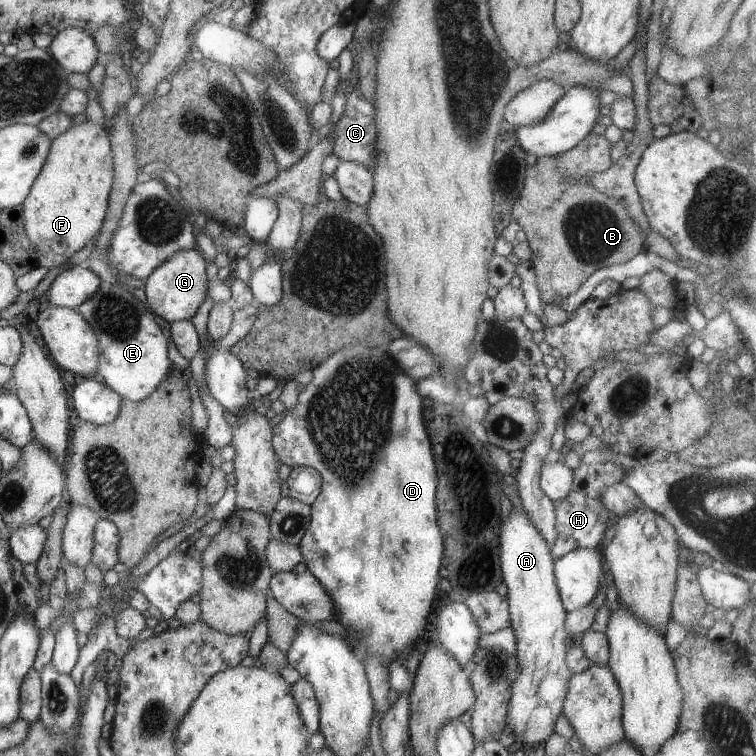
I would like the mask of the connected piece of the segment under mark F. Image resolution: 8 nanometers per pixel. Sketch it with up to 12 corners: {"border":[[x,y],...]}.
{"border":[[71,124],[21,205],[35,266],[99,232],[113,184],[107,130]]}

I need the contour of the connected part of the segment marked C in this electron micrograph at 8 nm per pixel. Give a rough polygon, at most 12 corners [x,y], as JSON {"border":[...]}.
{"border":[[358,80],[339,120],[332,153],[369,168],[374,161],[373,104]]}

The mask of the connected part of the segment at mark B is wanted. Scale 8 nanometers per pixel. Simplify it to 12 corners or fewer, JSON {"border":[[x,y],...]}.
{"border":[[590,132],[524,172],[510,216],[543,303],[645,248],[586,182],[611,147]]}

